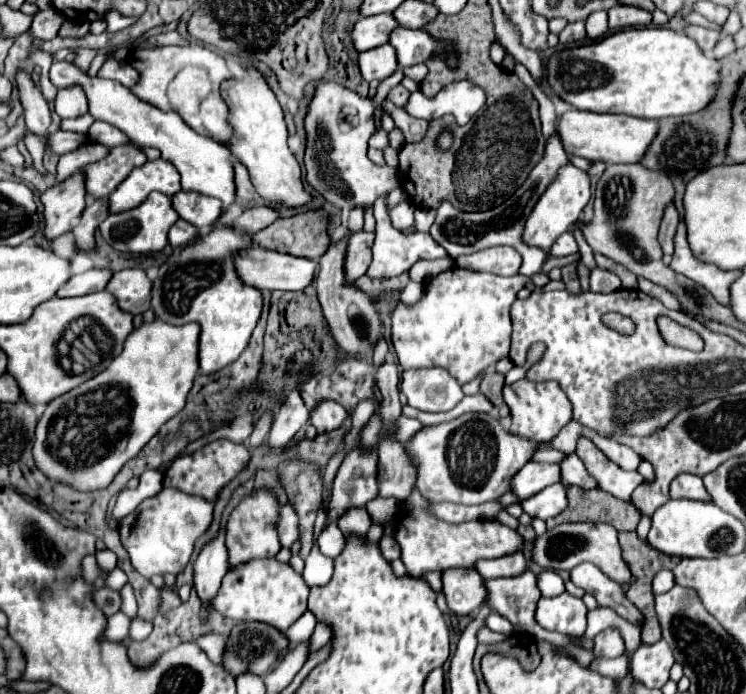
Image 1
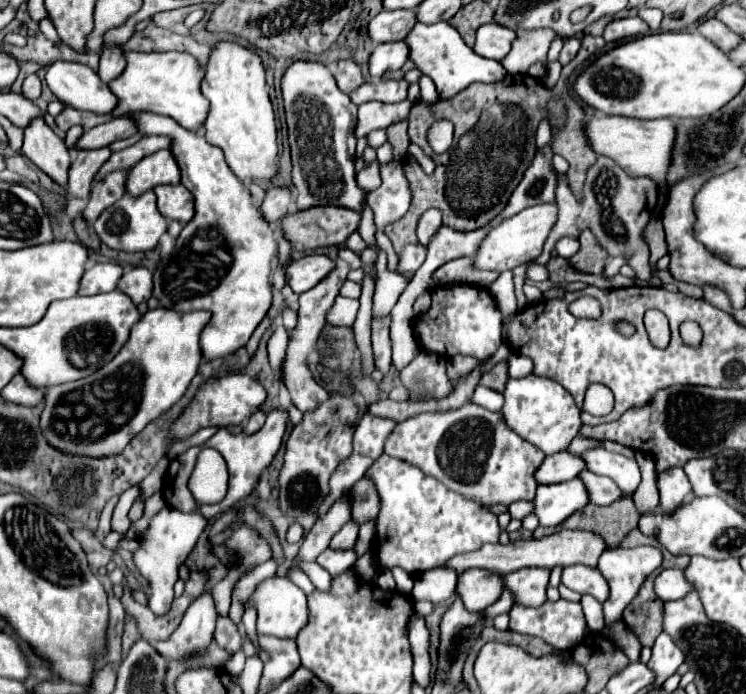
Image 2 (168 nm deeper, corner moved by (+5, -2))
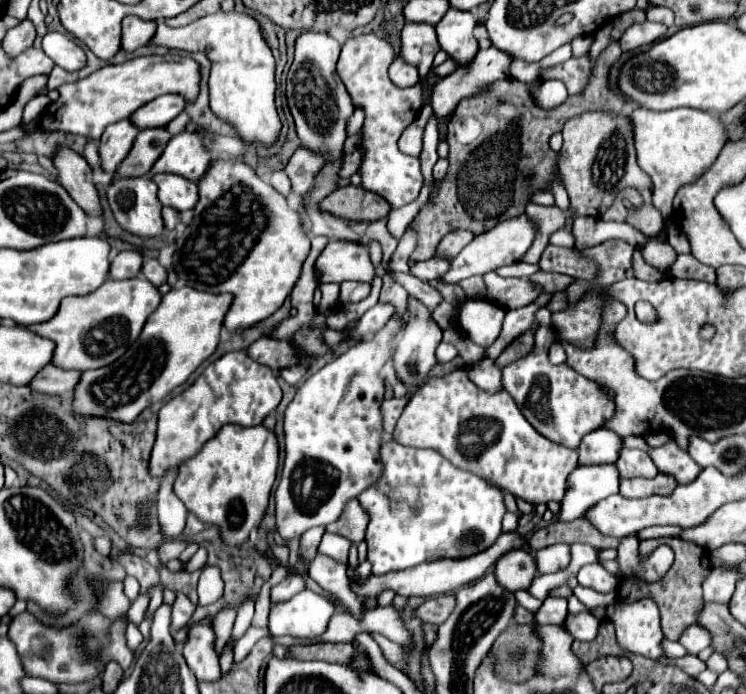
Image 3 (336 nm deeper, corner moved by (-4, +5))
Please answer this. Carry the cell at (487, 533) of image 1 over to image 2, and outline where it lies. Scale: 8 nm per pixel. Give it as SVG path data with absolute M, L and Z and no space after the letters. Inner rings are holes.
M382 455L370 466L366 476L374 480L382 500L376 532L378 558L384 568L400 566L410 574L418 574L442 568L456 554L472 552L482 548L482 544L496 544L500 540L498 520L486 506L448 490L412 464Z

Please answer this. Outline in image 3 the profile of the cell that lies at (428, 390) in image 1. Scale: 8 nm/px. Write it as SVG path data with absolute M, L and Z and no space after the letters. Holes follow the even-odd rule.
M441 343L441 345L437 347L437 359L439 359L439 363L447 363L447 361L451 361L451 359L455 359L455 357L457 357L457 349L455 349L453 345Z

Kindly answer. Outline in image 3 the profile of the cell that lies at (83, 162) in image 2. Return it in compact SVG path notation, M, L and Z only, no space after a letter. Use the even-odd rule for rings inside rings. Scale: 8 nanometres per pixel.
M123 119L115 125L109 125L101 137L99 155L101 155L101 167L105 171L115 171L119 163L127 157L131 151L131 145L137 137L137 129L131 119Z

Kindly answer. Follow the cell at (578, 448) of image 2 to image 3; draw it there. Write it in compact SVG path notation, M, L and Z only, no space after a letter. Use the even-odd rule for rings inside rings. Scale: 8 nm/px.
M627 437L625 447L643 449L653 459L657 469L661 473L673 475L679 481L679 485L691 483L701 471L701 467L695 461L691 461L689 453L685 449L679 449L675 445L675 441L669 441L669 443L661 445L661 447L651 447L651 445L645 443L643 437Z

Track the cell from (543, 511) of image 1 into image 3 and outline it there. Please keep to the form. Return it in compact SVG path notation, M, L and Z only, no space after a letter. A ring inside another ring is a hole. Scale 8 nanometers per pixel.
M583 465L575 469L567 481L559 521L575 521L601 499L619 493L619 479L615 465Z

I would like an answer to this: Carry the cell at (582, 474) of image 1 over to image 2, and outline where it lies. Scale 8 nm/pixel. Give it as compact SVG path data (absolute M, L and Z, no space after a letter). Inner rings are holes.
M586 470L586 472L580 472L578 478L586 484L586 490L590 492L590 502L592 502L592 504L608 506L608 504L612 504L614 500L618 500L618 498L624 496L624 494L618 490L618 486L616 486L610 478L606 478L606 476L598 476L598 474Z

